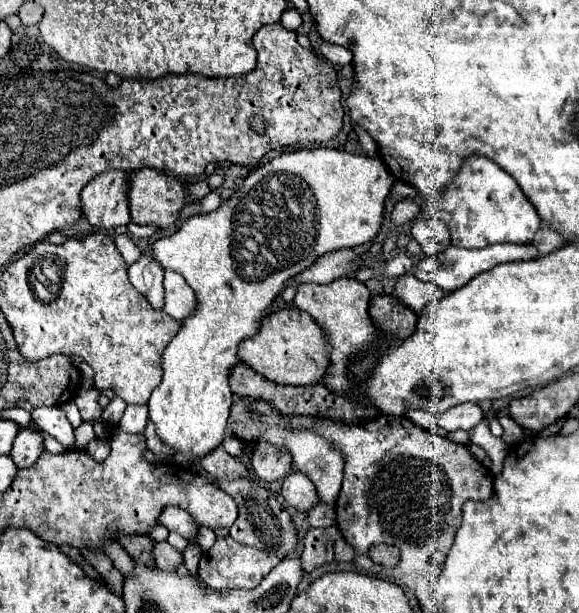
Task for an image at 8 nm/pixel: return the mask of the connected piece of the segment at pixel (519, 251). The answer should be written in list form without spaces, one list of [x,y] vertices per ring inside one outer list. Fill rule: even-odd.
[[[495,244],[493,248],[481,248],[481,252],[473,252],[473,250],[465,250],[465,248],[457,248],[457,246],[450,245],[441,254],[425,256],[415,266],[415,276],[419,280],[437,284],[445,292],[455,292],[461,286],[465,286],[473,276],[477,276],[481,272],[487,272],[487,270],[495,268],[497,264],[521,262],[521,260],[533,260],[533,258],[537,258],[537,252],[533,252],[531,244]]]

